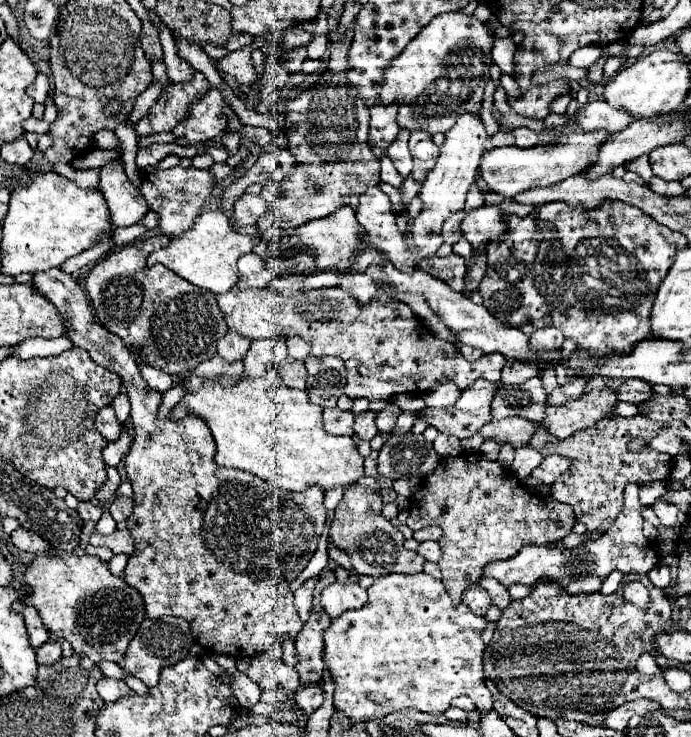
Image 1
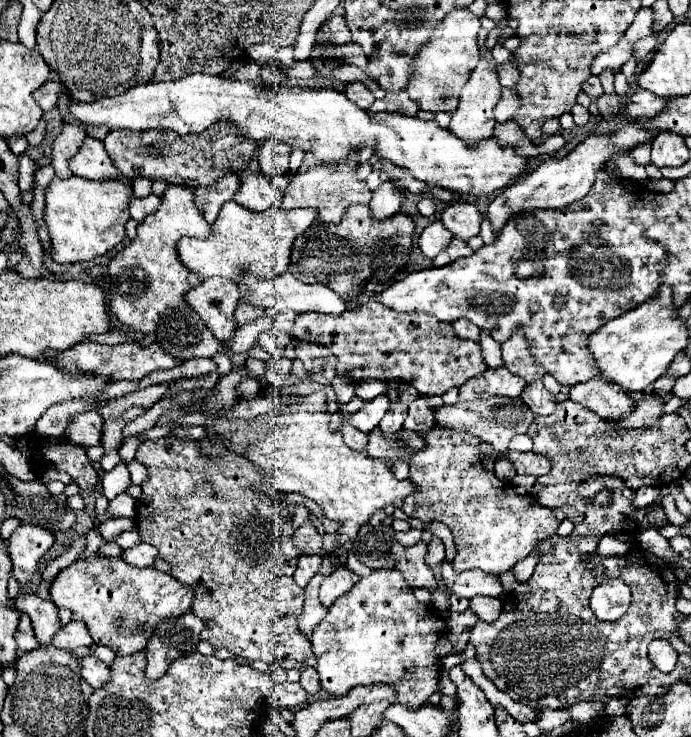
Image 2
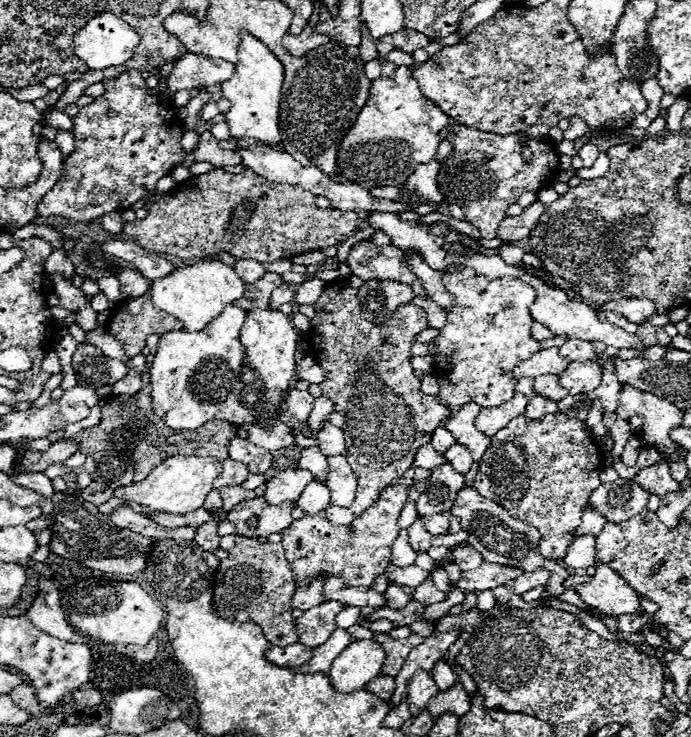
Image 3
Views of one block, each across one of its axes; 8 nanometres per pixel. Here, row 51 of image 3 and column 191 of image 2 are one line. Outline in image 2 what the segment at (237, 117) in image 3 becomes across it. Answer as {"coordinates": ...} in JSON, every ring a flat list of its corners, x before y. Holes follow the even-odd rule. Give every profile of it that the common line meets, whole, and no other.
{"coordinates":[[230,200,222,206,214,230,206,240,198,238,182,238,178,240,180,260,186,264,192,272,210,278,210,276,222,276,226,280,234,280,238,272,254,272,256,276,274,278,282,276,282,272,290,266,290,254,296,236,306,232,314,220,318,218,318,212,314,208,298,208,298,210,284,210,284,208,270,208,266,212,252,212,238,202]]}

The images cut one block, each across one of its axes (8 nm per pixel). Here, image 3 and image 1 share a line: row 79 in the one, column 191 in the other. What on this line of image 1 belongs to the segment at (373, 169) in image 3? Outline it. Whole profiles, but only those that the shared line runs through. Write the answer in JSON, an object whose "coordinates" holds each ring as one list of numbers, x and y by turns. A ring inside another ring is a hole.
{"coordinates":[[268,368,264,376,258,378,242,378,234,386,220,386,214,380,190,376,182,382,190,392,180,400,180,404,174,406,172,414,174,420,184,418,184,414,196,414,200,416,216,442,216,464,224,468,236,468,246,470,282,490,290,492,304,492,308,486,322,486,324,492,342,486,350,488,354,486,362,476,362,462,364,458,354,446,352,436,332,436,326,434,322,428,323,408,314,406,308,398,308,393,303,390,290,388,282,382,276,368]]}

